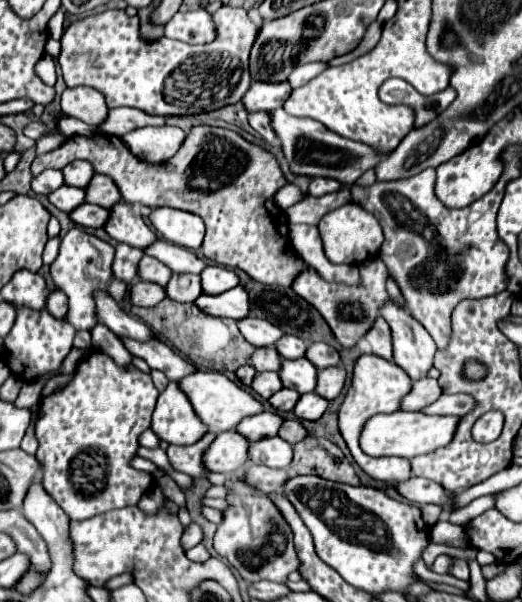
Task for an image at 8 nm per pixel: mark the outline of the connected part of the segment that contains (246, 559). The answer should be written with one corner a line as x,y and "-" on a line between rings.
233,481
233,491
227,497
231,507
223,511
223,523
215,533
215,551
225,557
245,581
287,581
291,571
299,569
299,557
293,549
293,533
273,501
241,481

